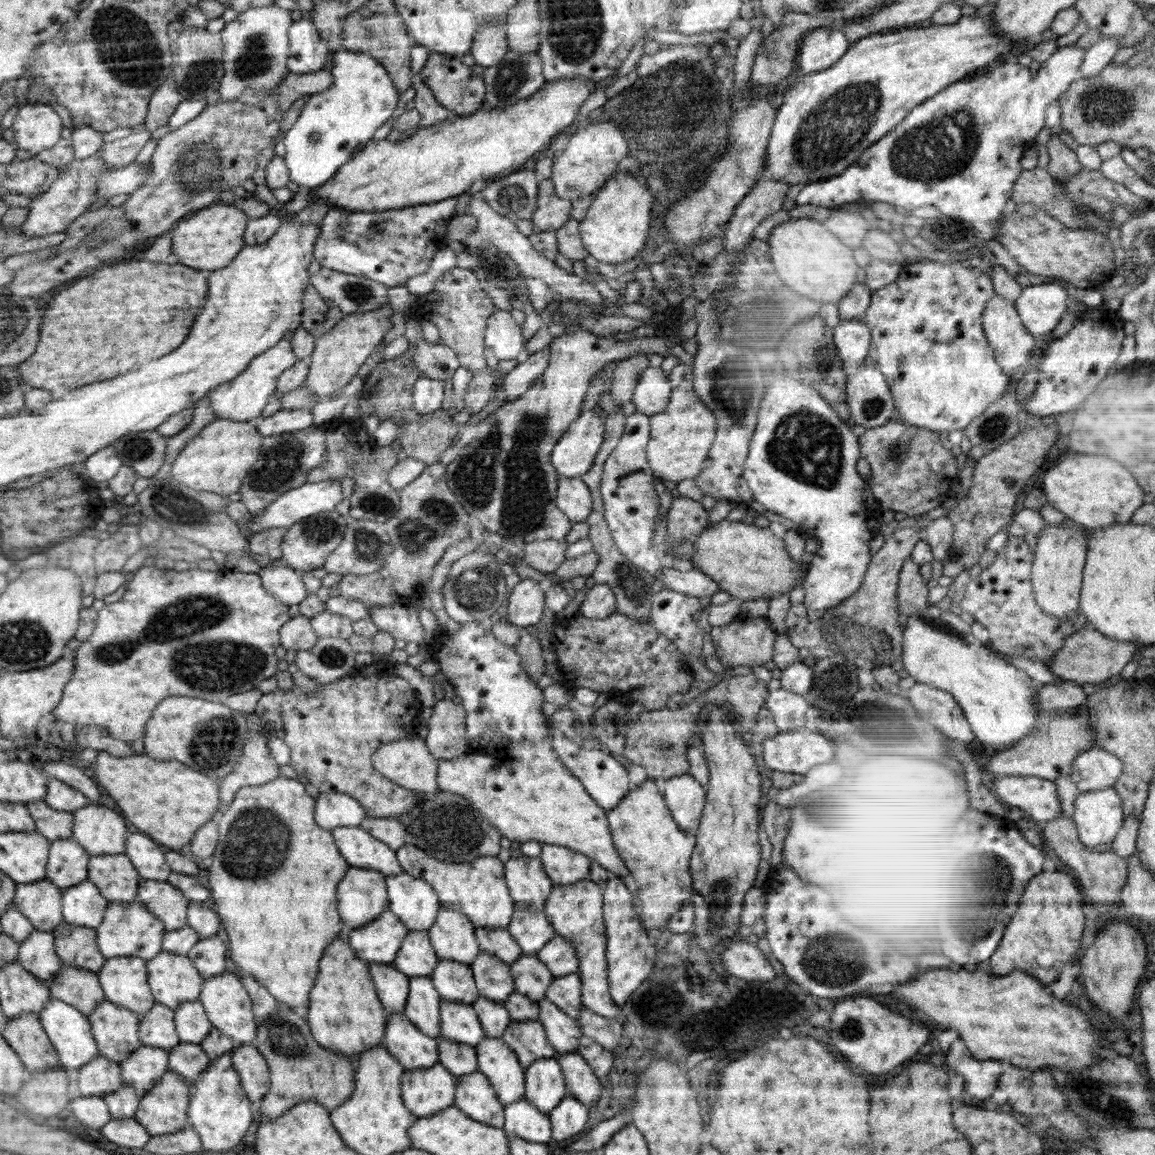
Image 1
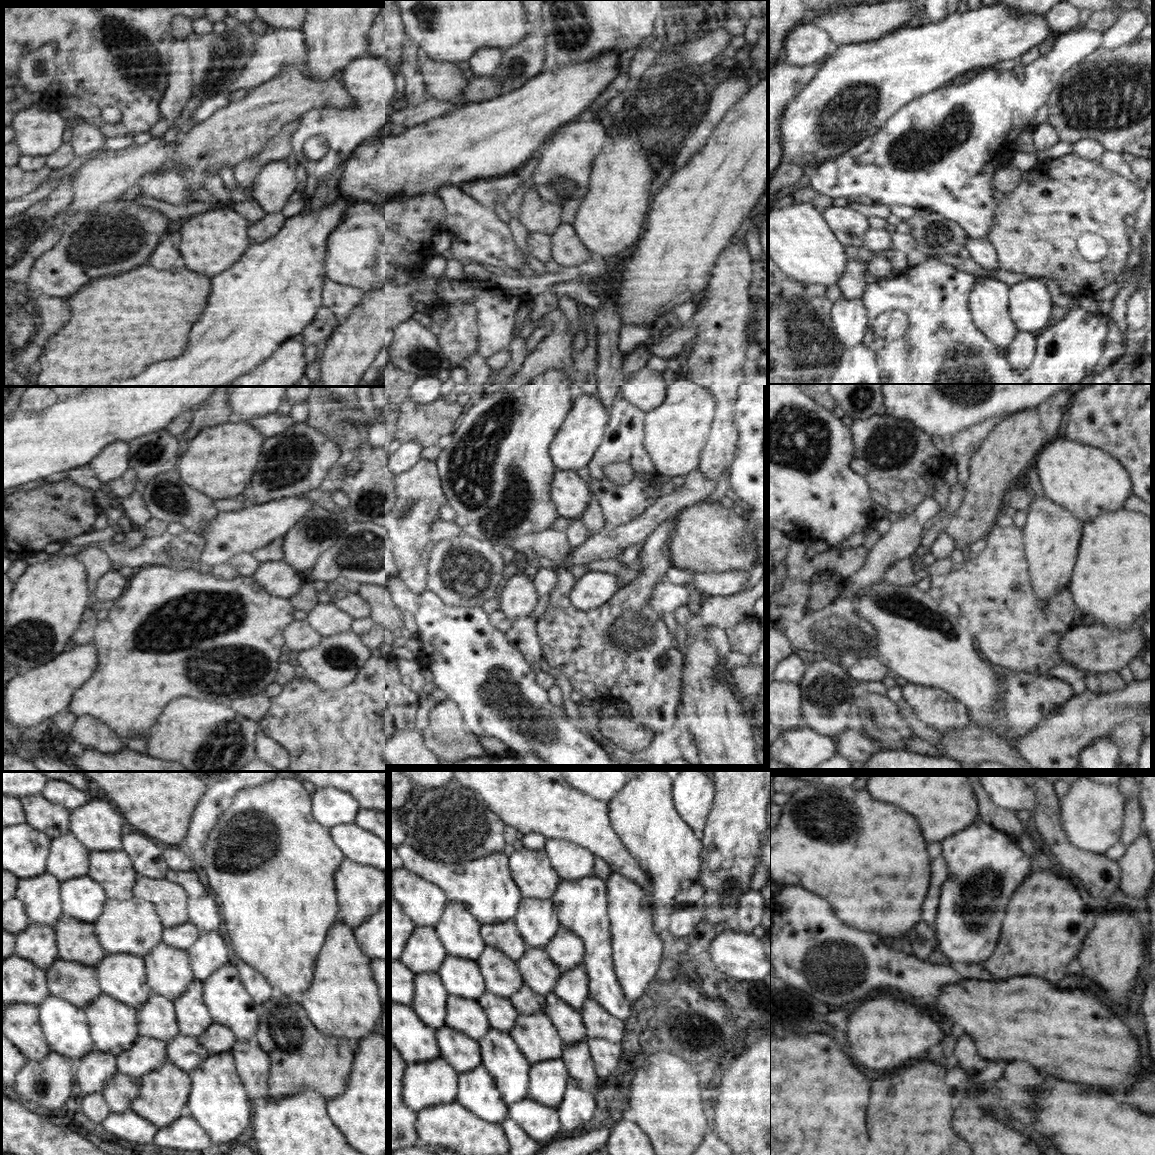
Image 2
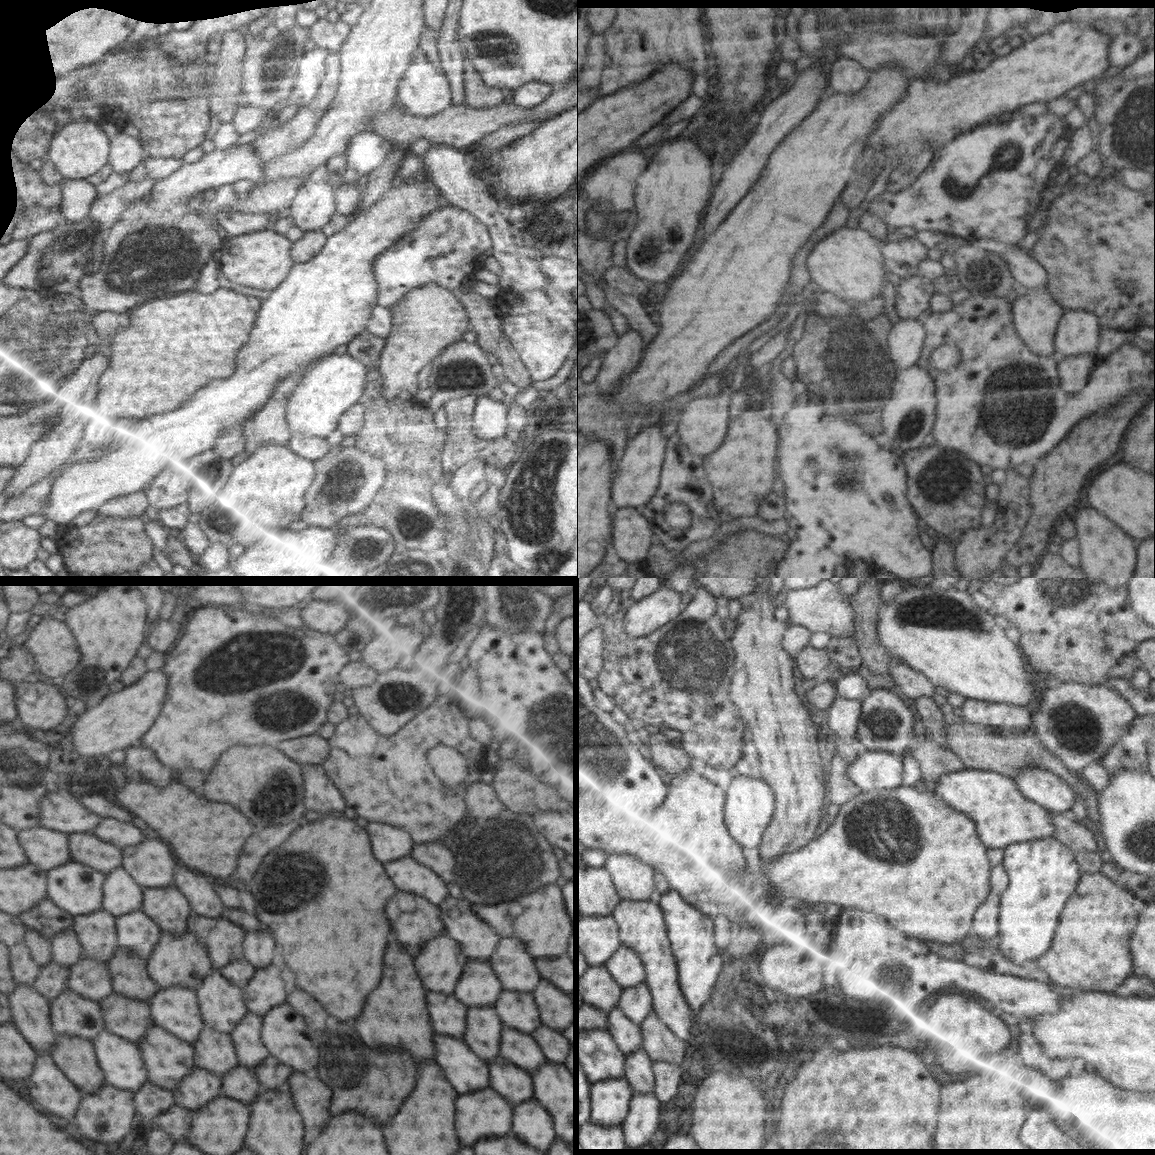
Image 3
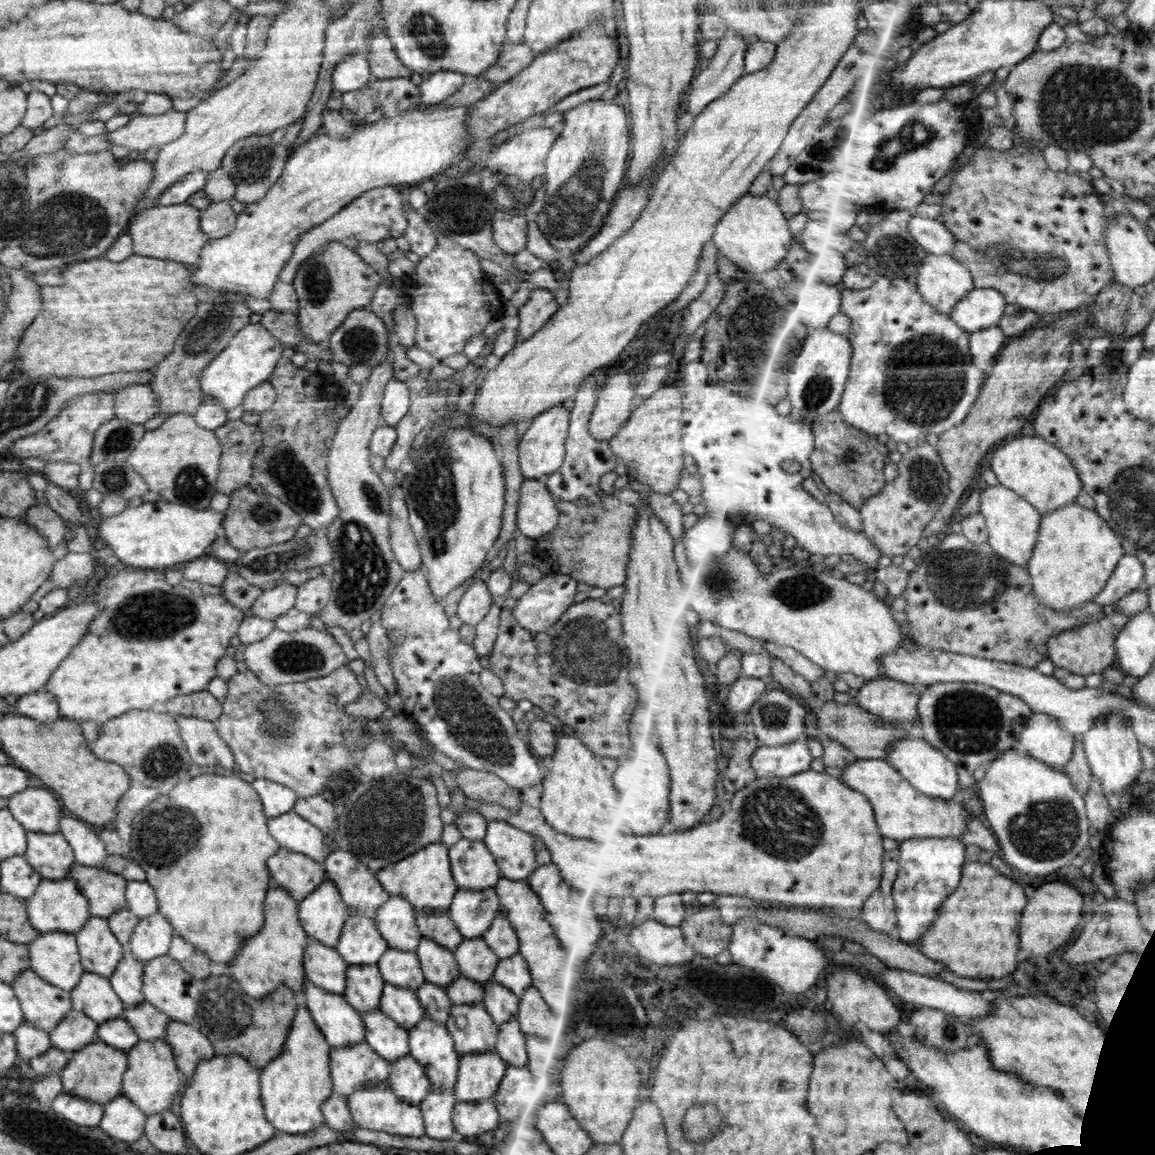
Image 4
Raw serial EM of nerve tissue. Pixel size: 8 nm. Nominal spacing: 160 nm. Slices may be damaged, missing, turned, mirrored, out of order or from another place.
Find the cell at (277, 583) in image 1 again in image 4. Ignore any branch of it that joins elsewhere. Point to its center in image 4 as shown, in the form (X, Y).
(210, 570)

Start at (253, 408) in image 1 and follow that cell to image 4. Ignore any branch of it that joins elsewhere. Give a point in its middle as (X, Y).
(251, 360)

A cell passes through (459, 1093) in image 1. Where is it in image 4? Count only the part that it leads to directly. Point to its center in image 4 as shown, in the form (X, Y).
(408, 1079)

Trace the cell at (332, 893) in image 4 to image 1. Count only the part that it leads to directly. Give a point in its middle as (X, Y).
(379, 942)

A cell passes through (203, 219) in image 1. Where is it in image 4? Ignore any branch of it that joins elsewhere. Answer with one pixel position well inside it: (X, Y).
(169, 232)

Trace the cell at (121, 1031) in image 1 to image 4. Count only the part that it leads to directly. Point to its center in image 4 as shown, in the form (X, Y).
(45, 1006)

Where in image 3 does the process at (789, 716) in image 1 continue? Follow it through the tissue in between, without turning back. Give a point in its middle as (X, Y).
(843, 717)

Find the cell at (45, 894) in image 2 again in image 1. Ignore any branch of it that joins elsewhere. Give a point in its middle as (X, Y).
(44, 903)

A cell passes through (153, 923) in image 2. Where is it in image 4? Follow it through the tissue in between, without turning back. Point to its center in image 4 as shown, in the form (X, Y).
(60, 906)

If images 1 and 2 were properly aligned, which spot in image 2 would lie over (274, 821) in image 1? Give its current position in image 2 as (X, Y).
(276, 823)

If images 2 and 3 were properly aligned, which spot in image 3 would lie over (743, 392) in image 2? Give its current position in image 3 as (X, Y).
(801, 430)

